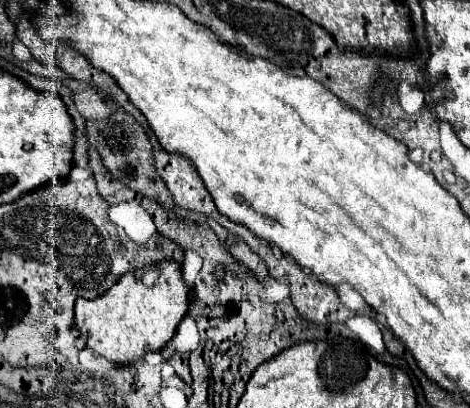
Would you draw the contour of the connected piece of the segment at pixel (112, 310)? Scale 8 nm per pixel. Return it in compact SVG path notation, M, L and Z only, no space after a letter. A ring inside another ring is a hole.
M163 259L145 269L157 269L157 279L143 281L139 273L127 271L101 297L75 301L75 323L87 347L117 365L123 365L123 361L139 361L145 353L163 349L189 309L189 285L183 279L179 263Z

